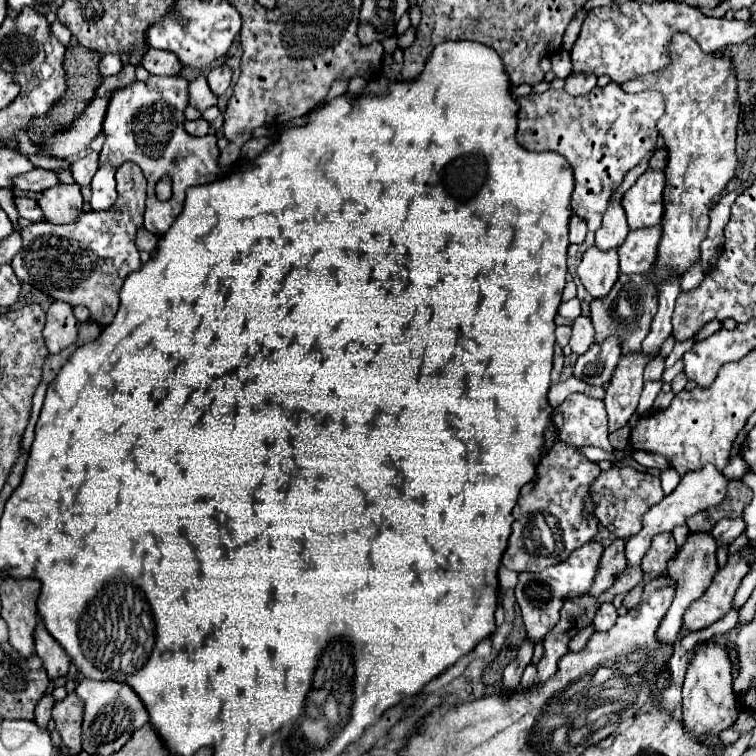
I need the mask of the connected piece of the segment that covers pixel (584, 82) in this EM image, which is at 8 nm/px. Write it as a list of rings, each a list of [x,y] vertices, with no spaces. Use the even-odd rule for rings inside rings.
[[[569,74],[565,78],[565,90],[573,96],[587,94],[595,86],[597,86],[597,76],[591,76],[591,74]]]

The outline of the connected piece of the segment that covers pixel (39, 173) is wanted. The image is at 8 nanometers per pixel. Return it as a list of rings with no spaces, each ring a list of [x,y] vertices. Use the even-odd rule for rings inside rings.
[[[35,168],[23,176],[17,176],[15,178],[15,188],[19,190],[25,190],[25,192],[43,192],[51,186],[59,184],[55,172],[49,172],[49,170],[41,170],[41,168]]]

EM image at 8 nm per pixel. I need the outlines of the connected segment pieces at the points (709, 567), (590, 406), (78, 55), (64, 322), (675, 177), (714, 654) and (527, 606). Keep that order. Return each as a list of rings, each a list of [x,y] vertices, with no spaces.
[[[703,532],[703,534],[699,534],[699,536],[691,536],[691,534],[689,534],[687,540],[685,540],[685,544],[677,550],[675,558],[671,558],[671,564],[669,564],[669,570],[667,570],[667,572],[669,572],[669,576],[675,580],[677,592],[675,592],[673,604],[671,604],[671,608],[669,608],[667,616],[663,618],[661,628],[659,628],[659,632],[657,632],[659,640],[669,642],[669,644],[675,642],[677,632],[679,632],[679,628],[681,628],[681,624],[683,624],[683,614],[685,614],[685,610],[689,608],[689,604],[691,604],[693,600],[697,600],[697,598],[703,594],[703,590],[711,584],[713,574],[717,572],[715,550],[717,550],[715,538],[713,538],[709,532]]]
[[[571,394],[553,412],[553,424],[557,426],[559,440],[571,446],[599,446],[611,450],[607,432],[607,414],[601,400],[585,394]]]
[[[81,44],[77,46],[67,46],[65,52],[65,72],[67,72],[67,92],[63,94],[63,100],[59,100],[59,104],[55,104],[55,108],[51,108],[51,112],[47,112],[47,116],[39,116],[39,120],[31,120],[31,128],[27,130],[31,140],[39,140],[41,136],[49,136],[55,130],[63,130],[67,128],[91,102],[91,98],[95,96],[95,88],[101,82],[101,74],[99,74],[99,52],[89,52],[89,48],[83,48]]]
[[[55,300],[47,310],[47,322],[43,328],[45,346],[51,354],[61,352],[63,348],[75,344],[79,320],[73,316],[73,308],[67,302]]]
[[[685,32],[675,34],[671,40],[671,48],[667,50],[671,56],[665,72],[651,72],[651,76],[639,76],[637,80],[629,80],[621,85],[627,93],[644,90],[659,90],[665,96],[665,114],[659,118],[659,132],[665,138],[665,148],[669,152],[667,160],[667,186],[663,192],[665,214],[663,214],[663,238],[659,242],[659,254],[655,262],[657,282],[659,278],[667,278],[669,272],[677,272],[679,276],[699,258],[699,244],[707,238],[709,226],[709,208],[713,198],[723,192],[727,182],[735,176],[737,170],[737,154],[735,154],[735,138],[737,138],[737,120],[739,120],[739,96],[737,96],[737,76],[733,72],[733,64],[723,54],[707,54],[699,48],[699,44]]]
[[[717,642],[701,644],[695,650],[693,660],[689,662],[685,684],[683,684],[683,726],[685,730],[699,740],[705,734],[719,734],[731,726],[739,716],[739,698],[733,694],[733,674],[727,648]]]
[[[593,540],[593,542],[585,544],[583,548],[577,548],[575,552],[571,552],[571,556],[567,560],[563,560],[561,564],[555,564],[555,566],[543,570],[541,574],[527,574],[527,572],[519,574],[519,582],[515,586],[515,598],[523,612],[523,622],[525,622],[527,634],[533,642],[543,638],[557,624],[559,610],[567,598],[583,596],[591,588],[595,572],[599,568],[601,554],[603,554],[603,546]]]

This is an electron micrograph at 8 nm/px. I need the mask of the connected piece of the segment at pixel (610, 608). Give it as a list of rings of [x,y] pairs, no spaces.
[[[605,602],[597,610],[593,626],[595,630],[609,630],[615,624],[615,620],[617,620],[617,608],[611,602]]]

